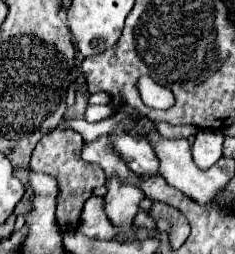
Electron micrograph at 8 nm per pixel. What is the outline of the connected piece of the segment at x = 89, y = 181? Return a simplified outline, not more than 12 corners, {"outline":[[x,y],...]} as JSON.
{"outline":[[51,130],[31,170],[59,182],[61,232],[77,230],[83,204],[107,182],[83,162],[79,134]]}

